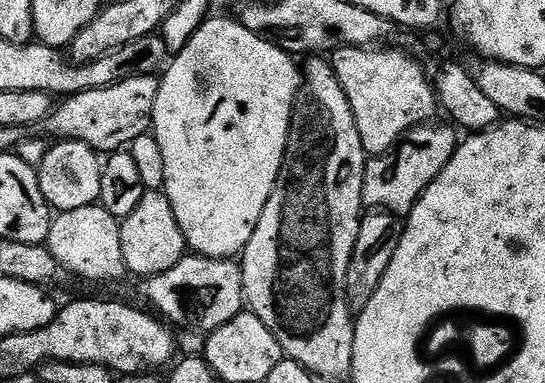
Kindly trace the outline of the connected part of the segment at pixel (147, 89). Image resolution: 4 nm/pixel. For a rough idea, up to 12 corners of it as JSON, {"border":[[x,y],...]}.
{"border":[[153,75],[65,97],[45,118],[53,139],[101,155],[150,132]]}

